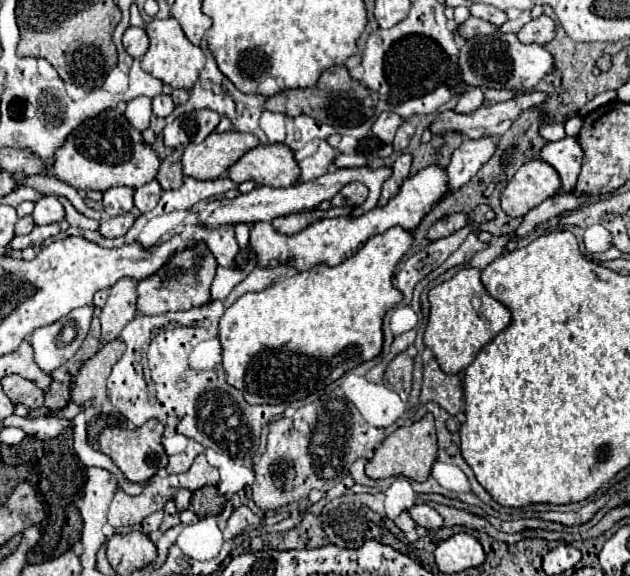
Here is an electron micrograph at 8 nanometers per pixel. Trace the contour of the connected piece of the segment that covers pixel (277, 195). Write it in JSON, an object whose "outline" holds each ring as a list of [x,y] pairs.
{"outline":[[[382,166],[382,168],[336,168],[330,170],[328,174],[320,176],[314,182],[300,182],[294,184],[290,188],[270,188],[270,186],[256,186],[252,192],[248,194],[240,194],[234,200],[212,200],[206,204],[206,208],[202,212],[198,212],[198,222],[204,228],[220,228],[224,224],[254,224],[254,222],[272,222],[278,216],[288,216],[288,214],[296,214],[302,210],[312,210],[316,208],[320,202],[324,200],[332,200],[348,182],[362,182],[368,186],[370,194],[368,200],[362,206],[354,206],[350,216],[362,216],[362,212],[368,212],[370,208],[376,206],[376,200],[380,198],[380,190],[382,184],[390,178],[392,168],[390,166]]]}

